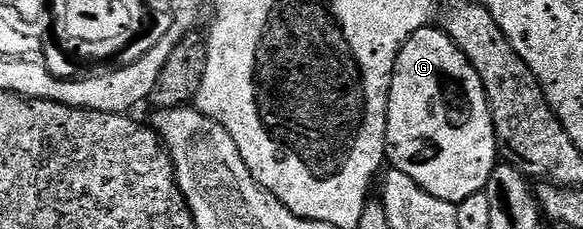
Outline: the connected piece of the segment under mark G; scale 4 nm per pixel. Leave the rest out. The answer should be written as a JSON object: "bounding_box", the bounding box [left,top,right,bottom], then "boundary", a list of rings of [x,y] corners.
{"bounding_box":[385,24,498,204],"boundary":[[[430,24],[415,32],[407,44],[403,44],[393,69],[385,137],[388,165],[411,176],[411,180],[415,180],[415,184],[419,184],[431,196],[456,204],[467,200],[467,196],[484,191],[493,167],[498,165],[497,154],[497,133],[493,127],[489,101],[479,80],[479,72],[475,72],[471,60],[467,60],[460,48],[445,35],[445,31],[436,25]]]}

